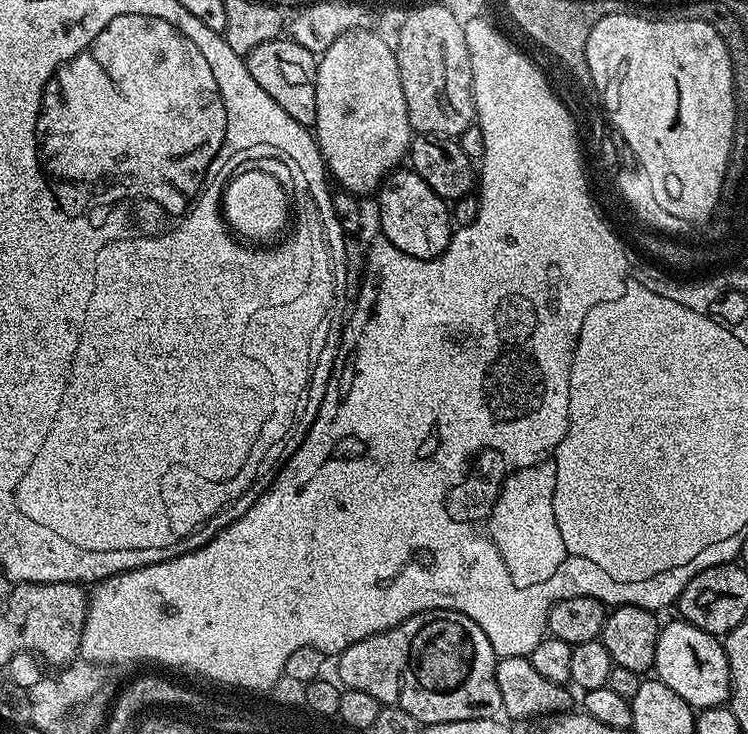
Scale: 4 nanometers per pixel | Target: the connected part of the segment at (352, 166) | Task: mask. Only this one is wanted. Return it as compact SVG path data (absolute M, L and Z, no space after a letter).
M363 29L340 35L321 54L316 68L314 135L329 175L343 191L355 196L373 193L385 176L403 163L414 134L409 124L395 51L389 41L387 43L375 32Z

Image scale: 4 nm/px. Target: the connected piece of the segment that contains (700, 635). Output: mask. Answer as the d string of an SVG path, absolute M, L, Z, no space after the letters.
M679 618L661 627L654 676L694 710L727 705L732 695L732 675L721 637L706 634L706 630L698 630L698 626Z

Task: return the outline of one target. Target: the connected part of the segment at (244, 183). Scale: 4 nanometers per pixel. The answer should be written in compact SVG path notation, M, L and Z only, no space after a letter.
M260 168L244 171L237 171L232 176L222 197L222 211L229 228L237 237L248 242L272 242L283 237L290 224L287 190L280 185L278 177Z

